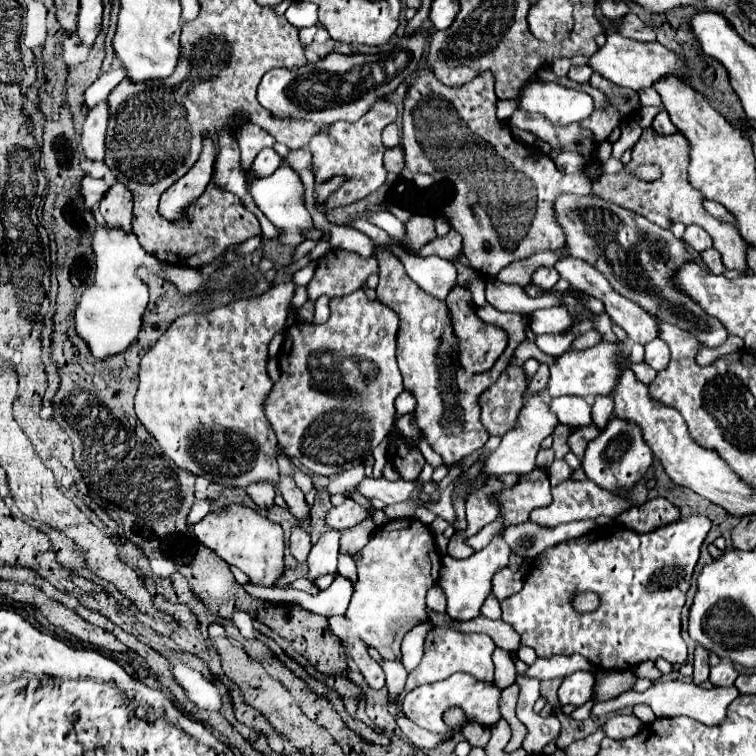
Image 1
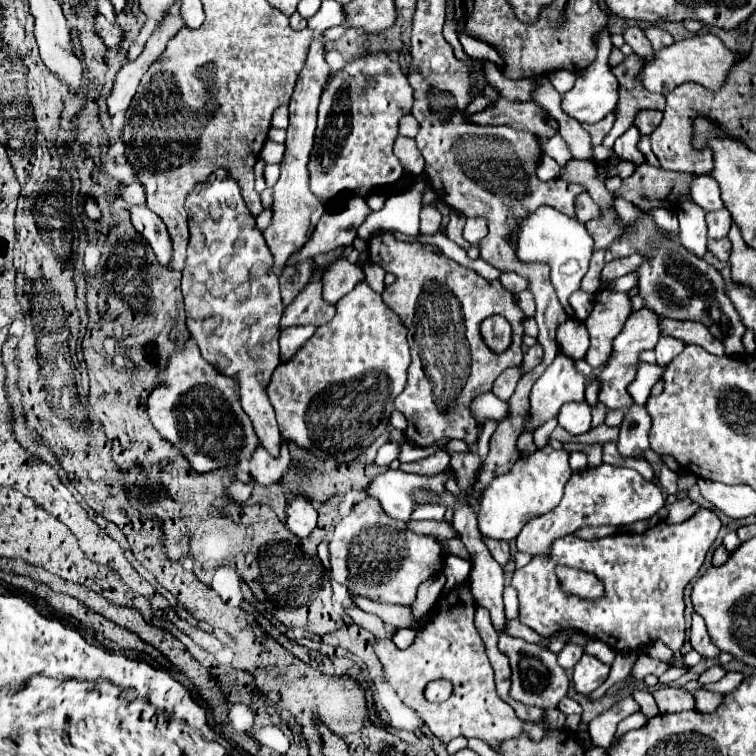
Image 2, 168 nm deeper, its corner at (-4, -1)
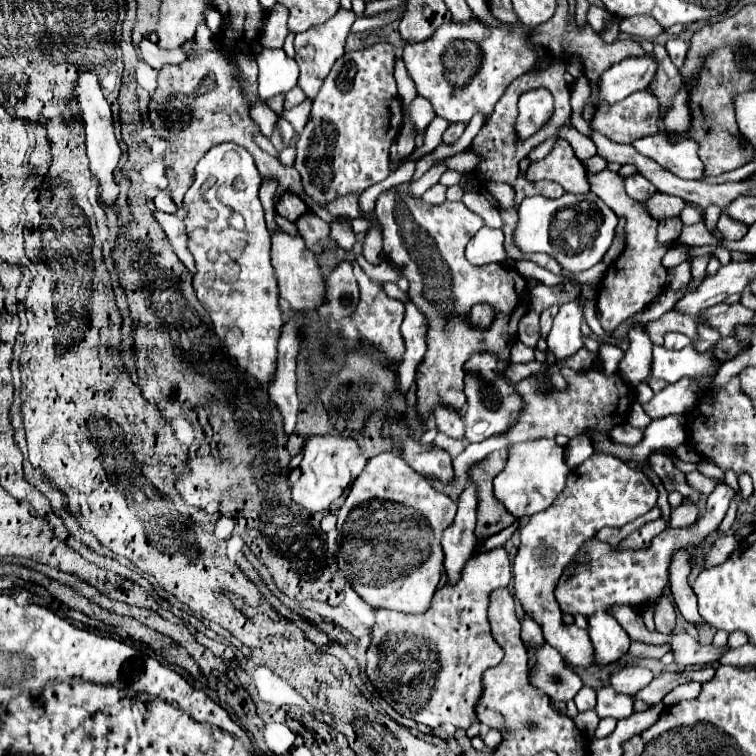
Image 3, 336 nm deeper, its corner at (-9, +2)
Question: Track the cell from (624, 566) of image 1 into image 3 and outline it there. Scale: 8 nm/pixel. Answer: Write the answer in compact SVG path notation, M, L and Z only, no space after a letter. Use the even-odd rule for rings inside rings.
M728 484L716 486L716 490L708 496L704 516L698 518L698 522L692 528L686 528L686 530L666 528L662 534L658 534L652 540L650 548L646 550L616 550L614 546L598 542L598 540L586 540L580 546L580 552L590 556L590 564L580 566L580 568L574 568L574 564L568 564L556 588L556 598L558 598L562 612L570 612L572 616L576 614L590 616L596 612L606 612L606 608L612 604L642 606L644 600L656 594L662 594L662 588L668 584L668 566L670 566L672 554L678 548L690 548L698 544L704 536L716 530L722 518L726 516L728 506L734 498L736 498L736 488Z

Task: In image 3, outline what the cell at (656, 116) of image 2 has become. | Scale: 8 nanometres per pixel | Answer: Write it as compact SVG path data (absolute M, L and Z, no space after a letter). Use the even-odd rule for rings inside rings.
M640 90L612 106L596 106L590 126L612 142L630 144L656 134L658 114L658 100L648 90Z

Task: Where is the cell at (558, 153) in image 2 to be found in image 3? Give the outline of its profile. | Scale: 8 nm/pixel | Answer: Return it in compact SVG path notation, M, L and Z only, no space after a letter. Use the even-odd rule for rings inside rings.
M606 168L604 172L600 172L596 176L588 176L588 182L590 182L590 190L596 196L600 196L604 202L608 202L608 206L618 216L624 216L624 220L626 220L626 248L620 254L620 258L608 266L608 270L600 282L598 302L596 302L598 320L602 324L602 328L612 332L622 322L626 322L632 314L638 314L644 308L648 308L666 290L668 270L662 266L662 258L674 246L674 242L662 244L656 240L660 220L656 220L646 210L646 202L634 200L632 196L626 194L624 178L618 172L612 172Z

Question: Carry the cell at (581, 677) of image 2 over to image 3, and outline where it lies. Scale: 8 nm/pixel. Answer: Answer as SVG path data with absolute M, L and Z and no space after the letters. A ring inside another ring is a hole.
M592 614L588 620L588 634L596 650L596 664L616 662L630 648L630 636L610 614Z

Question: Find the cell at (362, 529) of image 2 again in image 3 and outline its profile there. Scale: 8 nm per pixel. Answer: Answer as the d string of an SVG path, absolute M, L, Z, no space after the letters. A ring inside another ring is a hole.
M382 452L370 458L338 512L338 560L344 576L350 578L350 586L376 606L428 606L444 570L444 552L440 552L442 534L454 522L454 516L456 502L420 482L420 476L404 466L398 454Z

